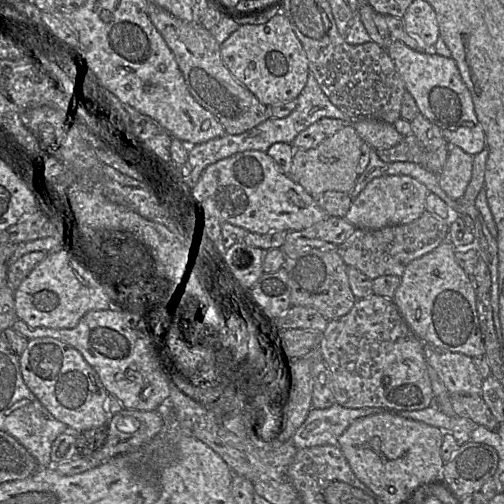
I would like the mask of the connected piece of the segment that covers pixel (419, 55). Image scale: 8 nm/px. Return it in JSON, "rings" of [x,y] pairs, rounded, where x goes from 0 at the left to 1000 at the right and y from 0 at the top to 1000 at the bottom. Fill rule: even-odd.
{"rings":[[[780,79],[766,101],[833,224],[873,256],[891,288],[907,290],[937,310],[952,304],[964,292],[962,266],[903,121],[865,107],[861,99],[827,103],[790,79]]]}

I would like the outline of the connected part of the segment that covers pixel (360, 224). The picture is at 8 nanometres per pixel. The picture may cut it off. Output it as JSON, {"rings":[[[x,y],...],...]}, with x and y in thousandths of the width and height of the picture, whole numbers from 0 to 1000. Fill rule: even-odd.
{"rings":[[[768,347],[738,355],[698,397],[683,431],[712,454],[754,454],[776,446],[812,444],[845,419],[853,379],[835,361],[806,347]]]}

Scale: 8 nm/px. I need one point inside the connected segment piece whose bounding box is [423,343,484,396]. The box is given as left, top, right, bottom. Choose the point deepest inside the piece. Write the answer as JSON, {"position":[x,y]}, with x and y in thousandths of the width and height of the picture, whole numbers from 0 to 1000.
{"position":[907,736]}

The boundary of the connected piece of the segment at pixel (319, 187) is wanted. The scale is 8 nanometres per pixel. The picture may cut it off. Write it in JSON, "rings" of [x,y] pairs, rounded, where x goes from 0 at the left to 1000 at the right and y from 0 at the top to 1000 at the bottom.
{"rings":[[[688,246],[657,270],[647,272],[627,294],[585,296],[575,351],[623,393],[647,379],[694,383],[710,353],[710,325],[720,278],[702,254]]]}

